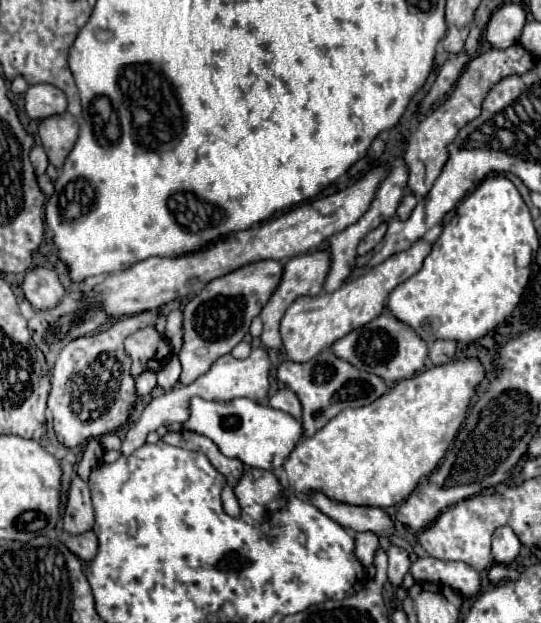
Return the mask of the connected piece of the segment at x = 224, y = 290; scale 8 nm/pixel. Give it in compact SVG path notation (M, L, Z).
M257 261L229 275L213 279L211 283L205 285L201 293L197 293L185 305L183 309L185 345L179 351L179 359L183 365L183 373L179 377L181 385L191 385L191 381L195 381L195 377L205 375L221 355L231 353L231 349L247 335L251 319L261 313L261 309L277 289L281 275L283 275L283 263Z

